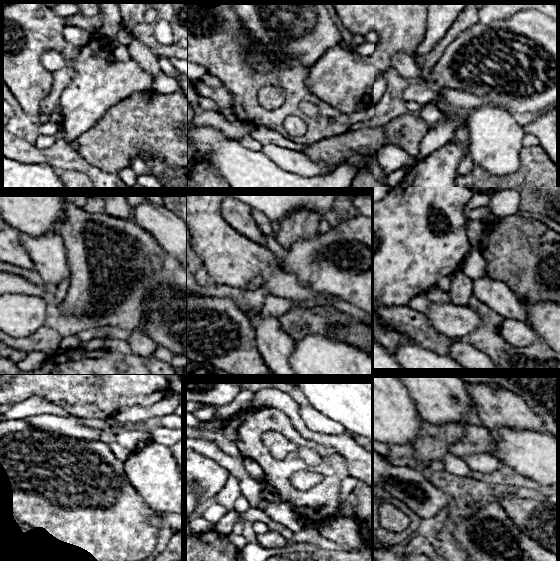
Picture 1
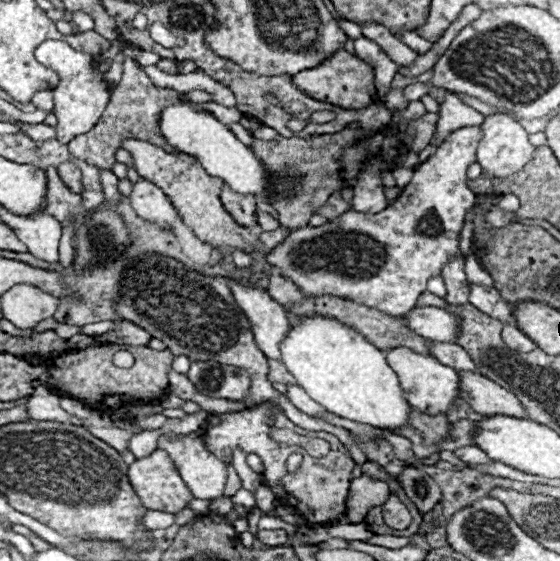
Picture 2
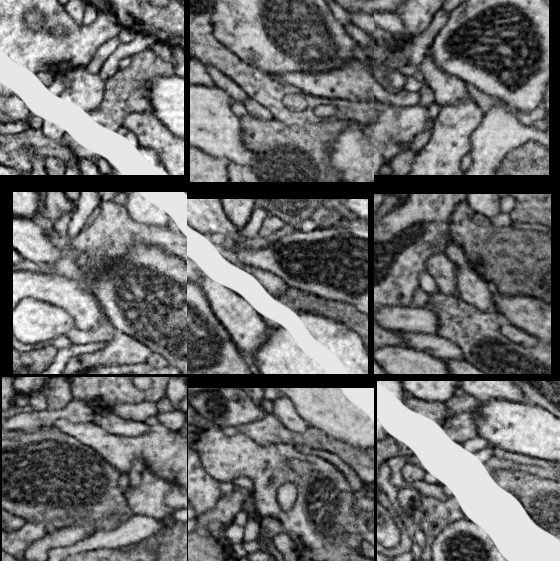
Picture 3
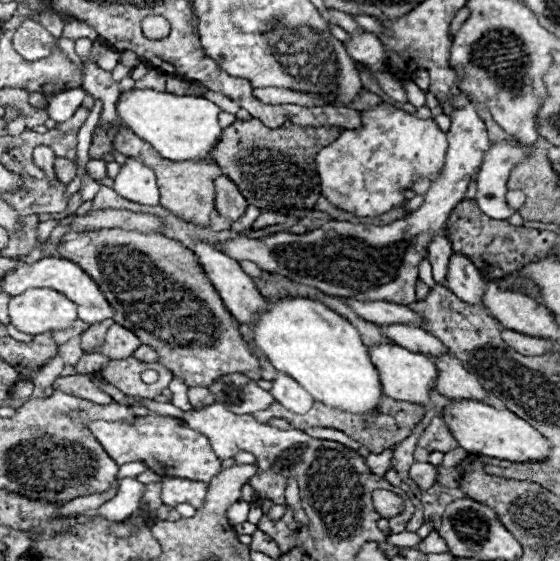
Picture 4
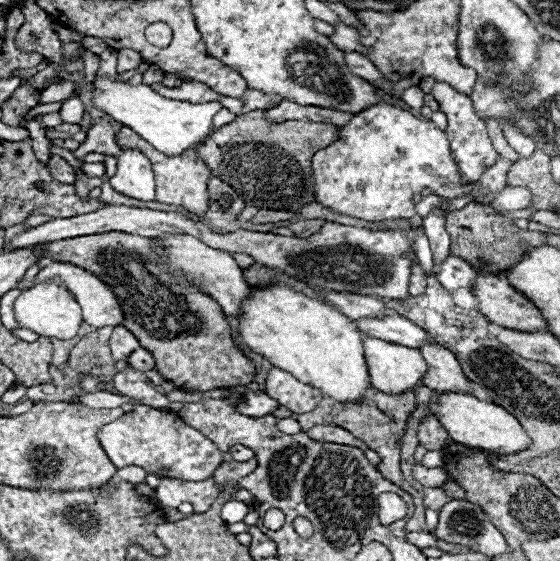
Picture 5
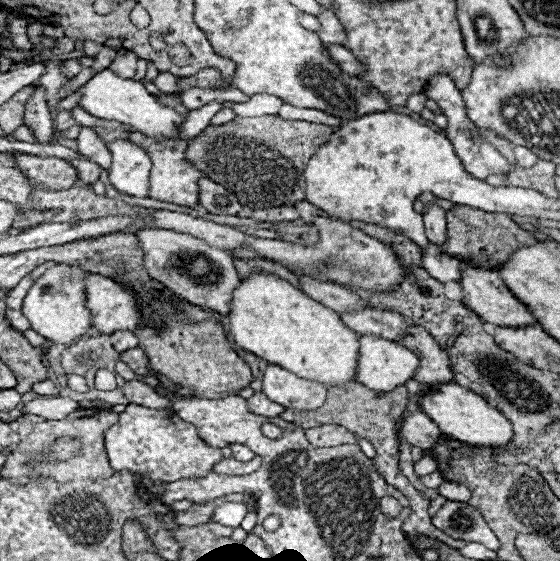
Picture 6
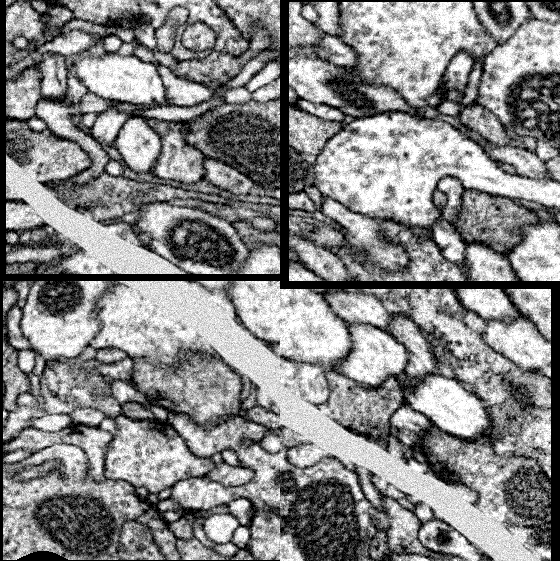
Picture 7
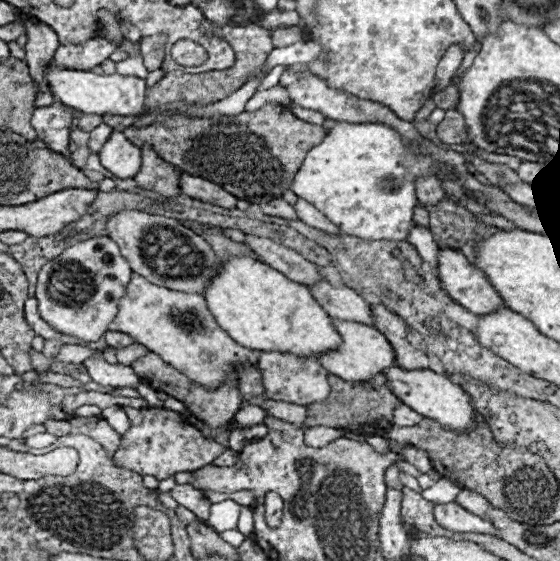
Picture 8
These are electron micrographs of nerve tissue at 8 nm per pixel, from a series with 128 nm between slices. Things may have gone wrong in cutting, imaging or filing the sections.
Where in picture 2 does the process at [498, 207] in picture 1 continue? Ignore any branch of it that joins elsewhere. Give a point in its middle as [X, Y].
[509, 203]

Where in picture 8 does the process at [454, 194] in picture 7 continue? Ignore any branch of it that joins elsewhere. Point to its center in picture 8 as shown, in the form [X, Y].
[430, 191]

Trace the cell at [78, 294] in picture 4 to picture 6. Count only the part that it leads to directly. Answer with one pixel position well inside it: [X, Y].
[114, 306]

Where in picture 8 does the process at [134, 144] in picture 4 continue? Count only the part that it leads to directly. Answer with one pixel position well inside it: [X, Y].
[156, 176]

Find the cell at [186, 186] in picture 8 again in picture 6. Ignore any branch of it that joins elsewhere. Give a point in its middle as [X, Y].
[216, 199]

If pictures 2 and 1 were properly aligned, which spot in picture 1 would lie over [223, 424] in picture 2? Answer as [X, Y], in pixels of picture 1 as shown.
[220, 433]

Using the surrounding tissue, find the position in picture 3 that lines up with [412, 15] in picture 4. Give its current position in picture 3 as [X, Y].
[401, 1]

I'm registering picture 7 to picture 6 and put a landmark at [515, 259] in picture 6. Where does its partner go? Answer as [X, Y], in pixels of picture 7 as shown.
[533, 247]

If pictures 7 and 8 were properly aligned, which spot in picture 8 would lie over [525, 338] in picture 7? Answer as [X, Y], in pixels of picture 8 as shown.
[528, 339]

